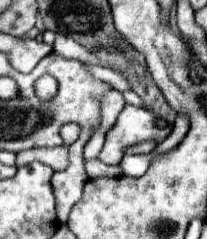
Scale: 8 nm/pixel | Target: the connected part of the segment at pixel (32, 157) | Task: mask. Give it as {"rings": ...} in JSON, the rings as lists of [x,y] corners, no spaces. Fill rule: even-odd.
{"rings":[[[68,147],[32,148],[16,154],[17,167],[23,167],[35,161],[49,165],[55,171],[61,171],[69,164]]]}

